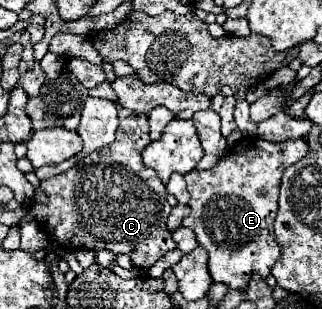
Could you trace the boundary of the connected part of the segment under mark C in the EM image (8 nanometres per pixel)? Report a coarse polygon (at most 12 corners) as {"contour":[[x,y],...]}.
{"contour":[[148,117],[42,181],[20,219],[62,251],[150,269],[176,247]]}

